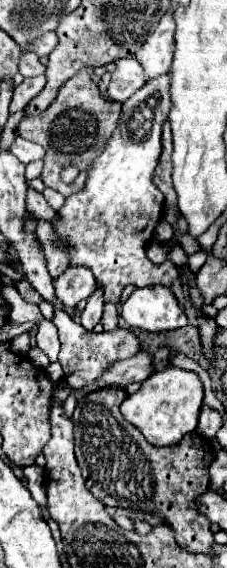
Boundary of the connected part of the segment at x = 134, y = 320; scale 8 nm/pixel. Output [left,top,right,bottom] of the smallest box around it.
[122,284,188,332]

